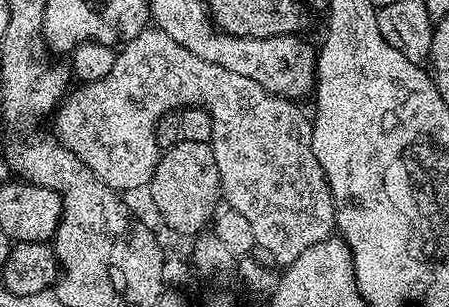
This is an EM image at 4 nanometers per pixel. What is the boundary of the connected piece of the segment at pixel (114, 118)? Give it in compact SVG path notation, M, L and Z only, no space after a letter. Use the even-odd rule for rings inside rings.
M147 27L120 46L111 71L103 79L78 84L57 106L52 118L56 140L91 167L109 189L144 190L161 154L156 145L156 123L161 115L175 110L172 105L165 105L165 89L153 89L153 69L165 69L165 65L173 69L173 61L177 61L177 69L185 77L181 61L189 61L191 54L162 29Z

